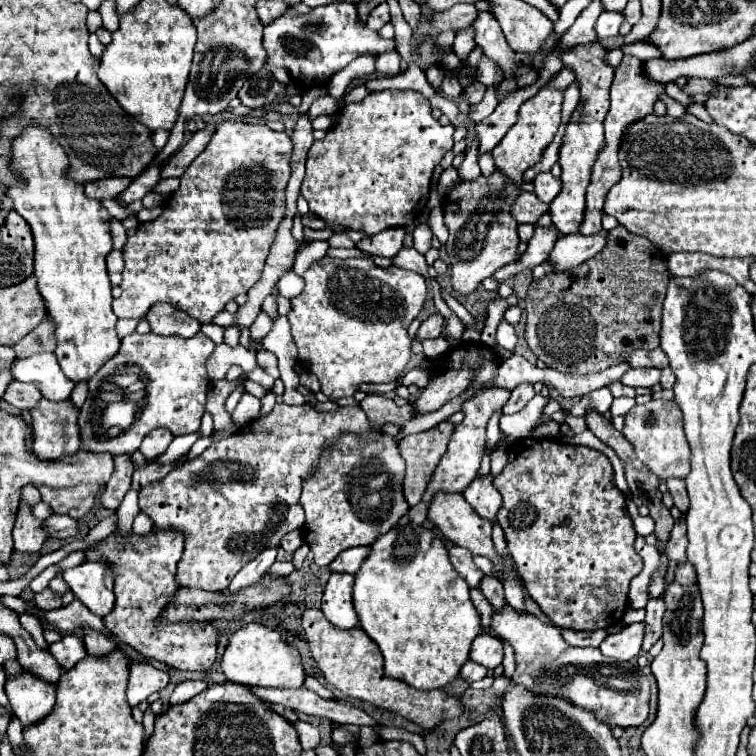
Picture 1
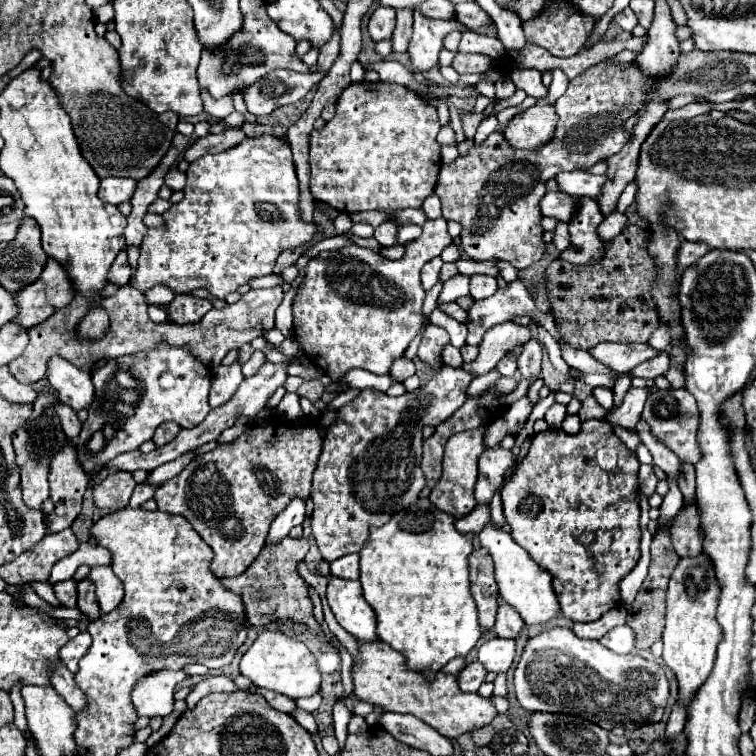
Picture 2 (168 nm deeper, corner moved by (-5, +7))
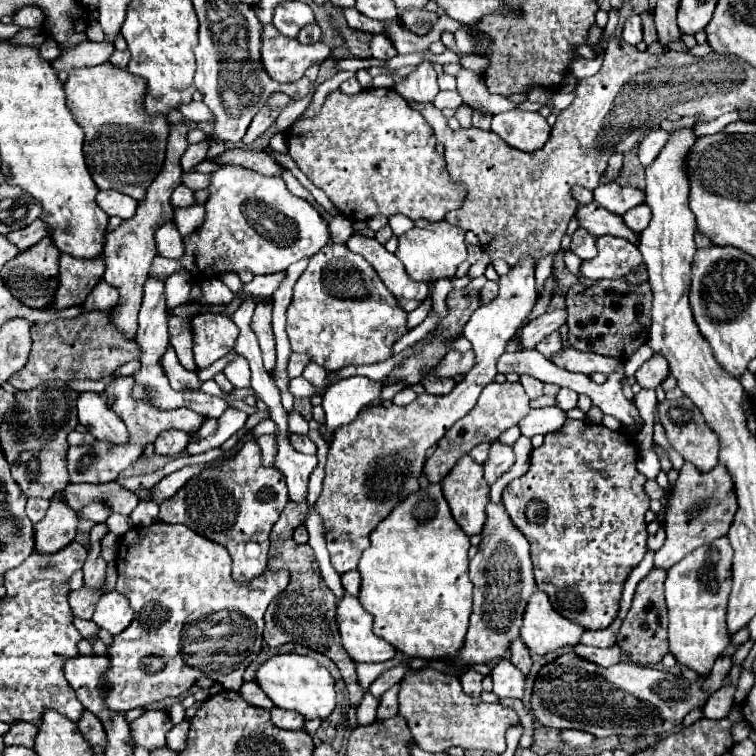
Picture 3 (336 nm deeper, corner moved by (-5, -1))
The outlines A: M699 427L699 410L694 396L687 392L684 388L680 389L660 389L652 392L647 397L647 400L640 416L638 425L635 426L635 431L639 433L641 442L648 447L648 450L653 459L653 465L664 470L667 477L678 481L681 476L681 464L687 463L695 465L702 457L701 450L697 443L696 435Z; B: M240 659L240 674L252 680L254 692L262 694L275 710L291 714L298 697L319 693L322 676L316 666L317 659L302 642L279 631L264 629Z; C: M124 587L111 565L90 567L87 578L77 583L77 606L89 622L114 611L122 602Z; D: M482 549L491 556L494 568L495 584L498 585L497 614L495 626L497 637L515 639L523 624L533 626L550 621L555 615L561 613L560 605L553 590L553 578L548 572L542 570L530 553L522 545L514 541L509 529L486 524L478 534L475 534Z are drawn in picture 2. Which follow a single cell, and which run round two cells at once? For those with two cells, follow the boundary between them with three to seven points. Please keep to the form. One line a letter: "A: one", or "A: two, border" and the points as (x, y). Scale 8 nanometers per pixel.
A: two, border (640, 421), (646, 425), (649, 433), (672, 451), (682, 463)
B: two, border (255, 688), (258, 686), (278, 691), (295, 700)
C: two, border (86, 578), (94, 586), (98, 607), (103, 614)
D: two, border (499, 593), (513, 607), (525, 622)

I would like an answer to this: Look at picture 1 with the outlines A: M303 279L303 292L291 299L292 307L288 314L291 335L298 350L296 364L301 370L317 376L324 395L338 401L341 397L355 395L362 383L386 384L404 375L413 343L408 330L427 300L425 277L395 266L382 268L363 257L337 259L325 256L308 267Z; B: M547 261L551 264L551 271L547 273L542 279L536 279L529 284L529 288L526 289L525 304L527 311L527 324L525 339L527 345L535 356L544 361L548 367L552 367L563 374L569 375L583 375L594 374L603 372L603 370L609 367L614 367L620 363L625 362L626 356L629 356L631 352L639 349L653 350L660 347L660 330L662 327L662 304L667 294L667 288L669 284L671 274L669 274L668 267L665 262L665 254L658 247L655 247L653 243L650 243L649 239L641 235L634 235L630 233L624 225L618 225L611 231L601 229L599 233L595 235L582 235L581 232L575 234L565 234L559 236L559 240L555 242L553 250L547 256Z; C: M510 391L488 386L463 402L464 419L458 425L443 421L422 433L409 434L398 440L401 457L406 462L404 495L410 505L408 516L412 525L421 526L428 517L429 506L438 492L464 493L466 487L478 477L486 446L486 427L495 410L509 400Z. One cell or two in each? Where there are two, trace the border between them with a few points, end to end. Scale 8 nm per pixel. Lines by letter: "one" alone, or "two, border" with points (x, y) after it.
A: one
B: two, border (608, 232), (604, 247), (590, 258), (585, 259), (571, 269), (558, 272), (551, 271)
C: two, border (456, 425), (453, 428), (445, 452), (435, 465), (424, 493), (416, 503), (410, 506)

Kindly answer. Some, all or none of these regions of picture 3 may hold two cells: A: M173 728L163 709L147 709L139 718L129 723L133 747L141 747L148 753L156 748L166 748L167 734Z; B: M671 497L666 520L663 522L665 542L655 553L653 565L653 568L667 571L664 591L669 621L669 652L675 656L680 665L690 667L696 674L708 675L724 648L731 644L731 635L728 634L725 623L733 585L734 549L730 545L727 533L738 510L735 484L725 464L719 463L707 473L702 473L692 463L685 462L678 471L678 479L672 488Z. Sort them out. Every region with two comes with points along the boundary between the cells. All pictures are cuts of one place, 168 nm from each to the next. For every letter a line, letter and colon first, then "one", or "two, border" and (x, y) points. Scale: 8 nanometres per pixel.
A: one
B: two, border (726, 535), (719, 535), (709, 542), (694, 548), (667, 571)

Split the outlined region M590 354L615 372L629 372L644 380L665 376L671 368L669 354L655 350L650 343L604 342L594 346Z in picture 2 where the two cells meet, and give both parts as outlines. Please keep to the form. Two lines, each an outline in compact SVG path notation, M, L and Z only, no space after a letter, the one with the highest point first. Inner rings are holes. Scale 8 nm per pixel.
M604 342L590 350L593 358L606 364L615 372L632 372L642 362L648 362L661 352L650 346L650 343L612 343Z
M661 352L659 356L655 356L654 359L649 360L648 362L642 362L633 368L632 374L633 377L644 378L644 380L655 380L659 376L665 376L666 371L671 368L671 361L669 354L666 352Z

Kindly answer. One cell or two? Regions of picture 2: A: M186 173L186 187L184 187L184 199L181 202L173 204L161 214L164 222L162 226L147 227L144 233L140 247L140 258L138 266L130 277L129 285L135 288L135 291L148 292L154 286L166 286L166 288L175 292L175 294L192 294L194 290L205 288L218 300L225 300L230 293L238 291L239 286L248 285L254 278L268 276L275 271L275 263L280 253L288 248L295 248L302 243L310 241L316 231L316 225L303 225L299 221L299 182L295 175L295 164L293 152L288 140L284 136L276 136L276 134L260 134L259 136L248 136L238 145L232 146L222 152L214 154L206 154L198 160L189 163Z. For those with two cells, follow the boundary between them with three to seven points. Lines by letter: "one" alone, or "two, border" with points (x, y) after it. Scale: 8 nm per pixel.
A: one

